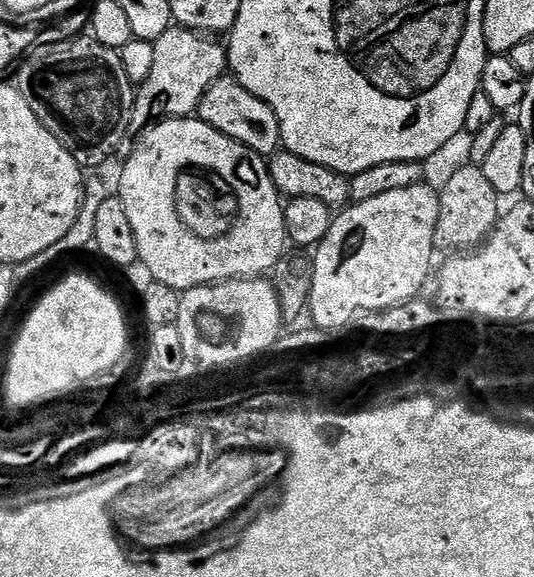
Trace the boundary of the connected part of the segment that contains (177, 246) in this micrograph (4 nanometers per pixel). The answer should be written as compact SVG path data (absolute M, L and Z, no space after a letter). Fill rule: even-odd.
M199 118L160 121L152 125L140 137L140 140L134 147L132 156L124 161L125 169L121 172L119 197L126 208L127 219L131 222L135 242L138 244L137 259L141 264L145 263L146 270L153 275L150 277L158 284L171 286L176 292L183 293L188 288L198 288L204 284L220 284L222 280L261 278L272 273L275 265L281 261L287 251L287 237L285 234L285 204L271 178L266 157L252 152L247 146L243 146L231 138L227 138L227 134L219 134L219 130L215 130L210 124L203 123Z

